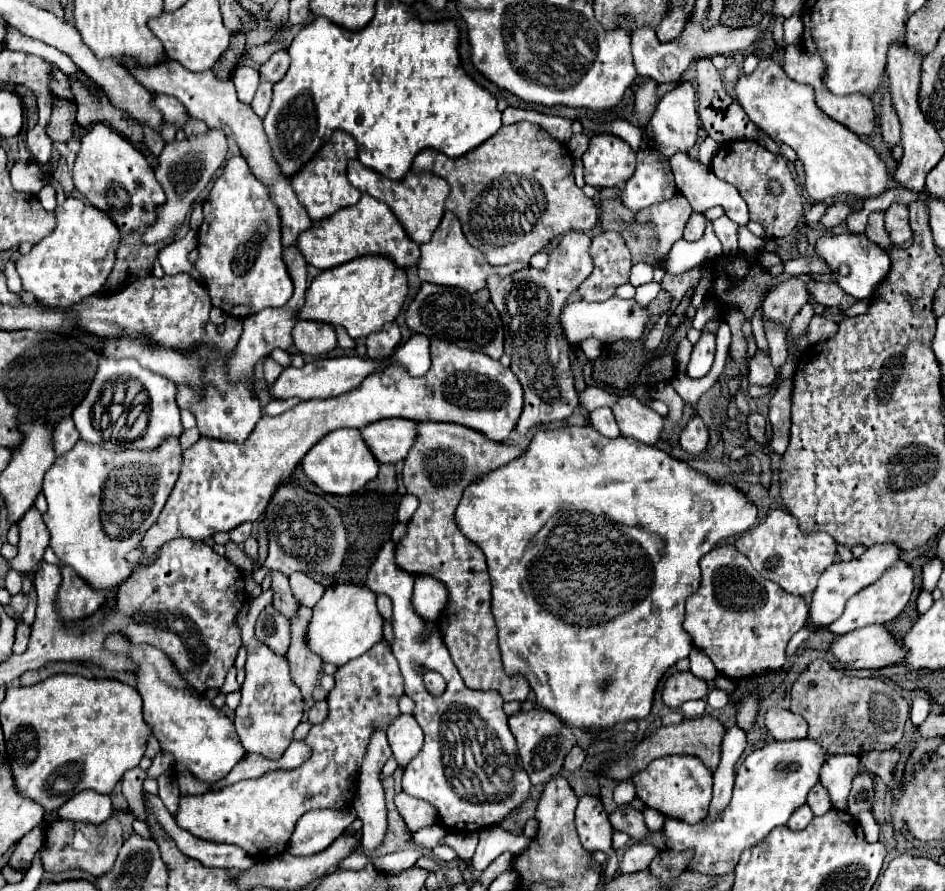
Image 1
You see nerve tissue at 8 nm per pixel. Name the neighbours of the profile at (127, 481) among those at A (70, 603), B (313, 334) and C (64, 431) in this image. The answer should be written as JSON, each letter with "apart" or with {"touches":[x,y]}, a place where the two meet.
{"A":{"touches":[85,581]},"B":"apart","C":{"touches":[68,449]}}

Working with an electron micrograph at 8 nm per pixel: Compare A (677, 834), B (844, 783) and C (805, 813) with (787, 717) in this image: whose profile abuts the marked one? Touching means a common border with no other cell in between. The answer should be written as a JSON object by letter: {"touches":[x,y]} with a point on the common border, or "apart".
{"A":{"touches":[790,739]},"B":"apart","C":"apart"}

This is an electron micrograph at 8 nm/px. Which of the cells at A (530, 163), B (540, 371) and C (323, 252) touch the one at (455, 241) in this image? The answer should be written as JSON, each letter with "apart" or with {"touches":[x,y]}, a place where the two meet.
{"A":{"touches":[476,247]},"B":{"touches":[502,275]},"C":{"touches":[420,255]}}

